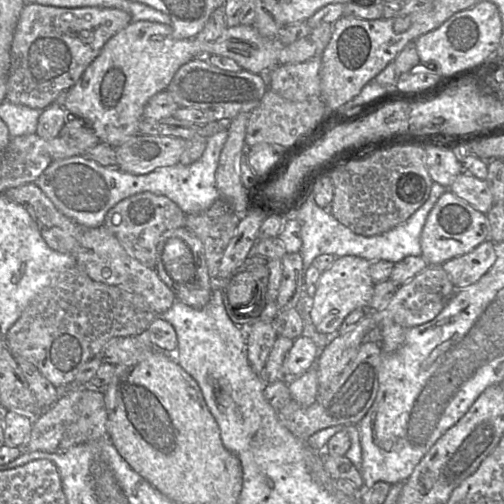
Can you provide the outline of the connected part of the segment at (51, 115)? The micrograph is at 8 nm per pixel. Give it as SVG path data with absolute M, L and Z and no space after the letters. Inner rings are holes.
M57 102L42 110L35 133L47 142L53 161L77 155L82 156L88 149L101 142L87 123L71 115L63 105Z

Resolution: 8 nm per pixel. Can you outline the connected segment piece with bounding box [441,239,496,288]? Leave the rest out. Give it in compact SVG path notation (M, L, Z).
M482 242L471 252L446 261L441 266L456 288L476 283L495 263L494 242Z

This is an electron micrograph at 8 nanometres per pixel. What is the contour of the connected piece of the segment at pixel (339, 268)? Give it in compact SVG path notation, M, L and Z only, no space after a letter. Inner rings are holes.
M358 256L337 257L333 264L321 273L315 295L312 298L311 320L317 331L337 334L348 314L358 308L369 308L374 282L370 276L371 262Z

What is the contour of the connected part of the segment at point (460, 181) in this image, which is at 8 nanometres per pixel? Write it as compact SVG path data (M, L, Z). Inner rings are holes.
M459 174L448 189L484 214L487 214L494 204L486 180L473 175Z

